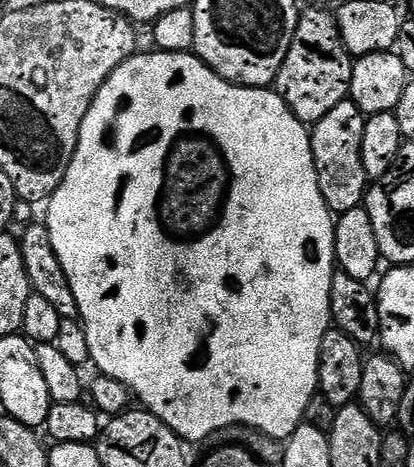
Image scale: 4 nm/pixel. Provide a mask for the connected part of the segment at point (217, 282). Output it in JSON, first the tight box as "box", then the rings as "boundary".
{"box":[45,52,337,442],"boundary":[[[137,52],[97,92],[85,120],[81,124],[81,136],[77,144],[77,152],[69,164],[69,172],[65,172],[65,180],[51,195],[46,203],[47,215],[45,221],[49,228],[49,236],[53,240],[53,252],[57,252],[57,260],[61,260],[61,268],[65,268],[65,276],[69,276],[69,288],[73,288],[73,296],[77,296],[79,318],[85,328],[85,336],[89,336],[89,352],[91,362],[96,366],[98,373],[104,378],[121,380],[131,389],[142,409],[156,414],[180,438],[191,442],[203,442],[210,439],[219,430],[227,430],[230,426],[245,426],[248,430],[260,430],[265,436],[273,436],[286,440],[297,427],[304,425],[306,408],[319,389],[319,357],[321,356],[321,340],[325,340],[325,332],[332,329],[331,317],[331,285],[337,269],[335,261],[335,223],[330,208],[321,196],[321,188],[317,184],[317,168],[311,151],[311,131],[301,120],[297,120],[295,113],[285,104],[285,100],[274,89],[256,88],[253,86],[235,86],[221,76],[217,76],[194,53],[165,54]]]}

